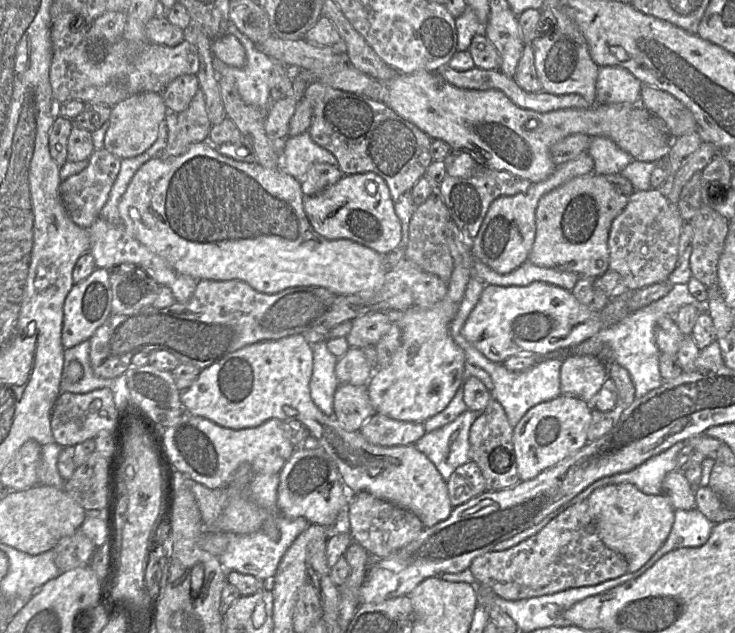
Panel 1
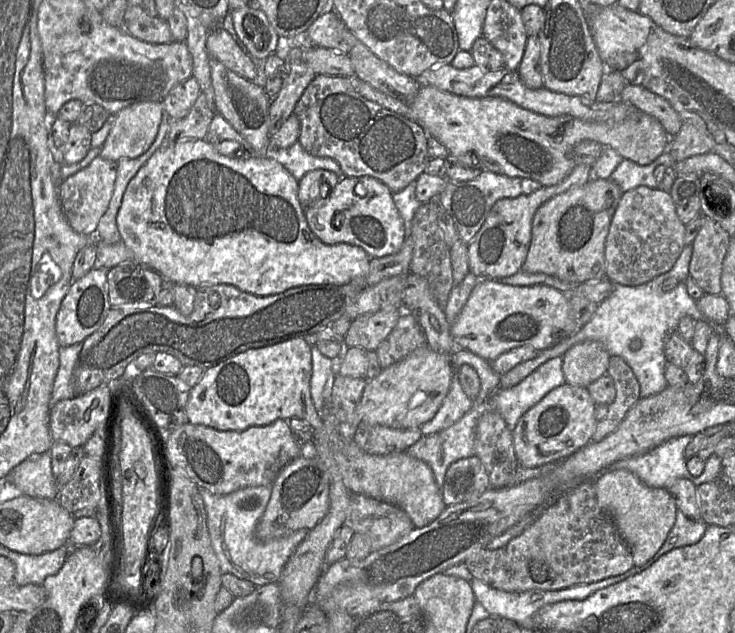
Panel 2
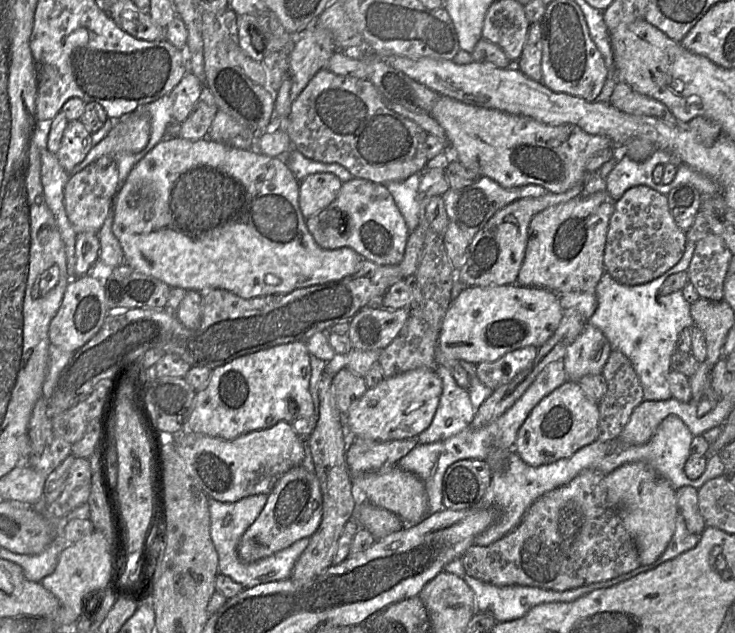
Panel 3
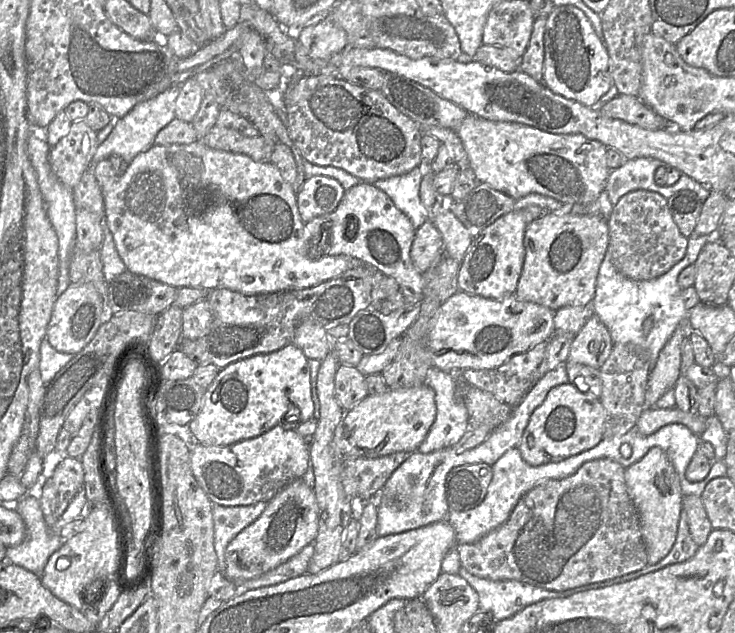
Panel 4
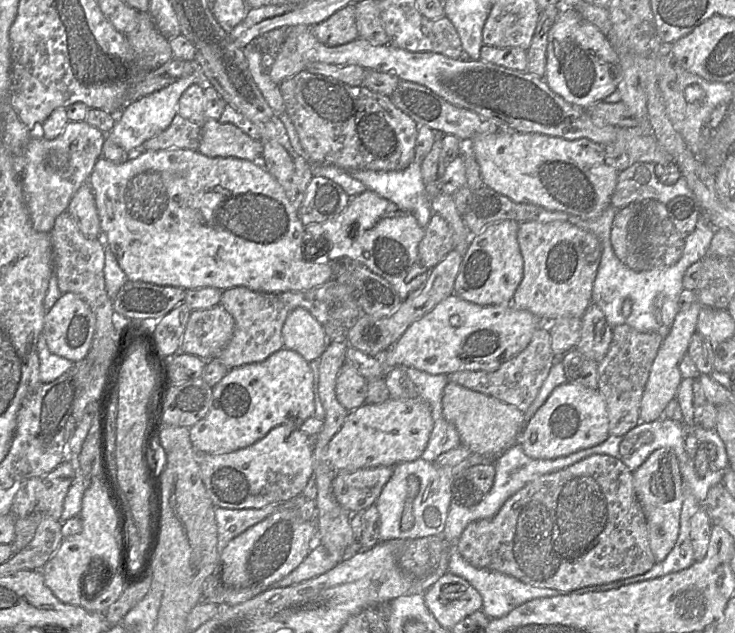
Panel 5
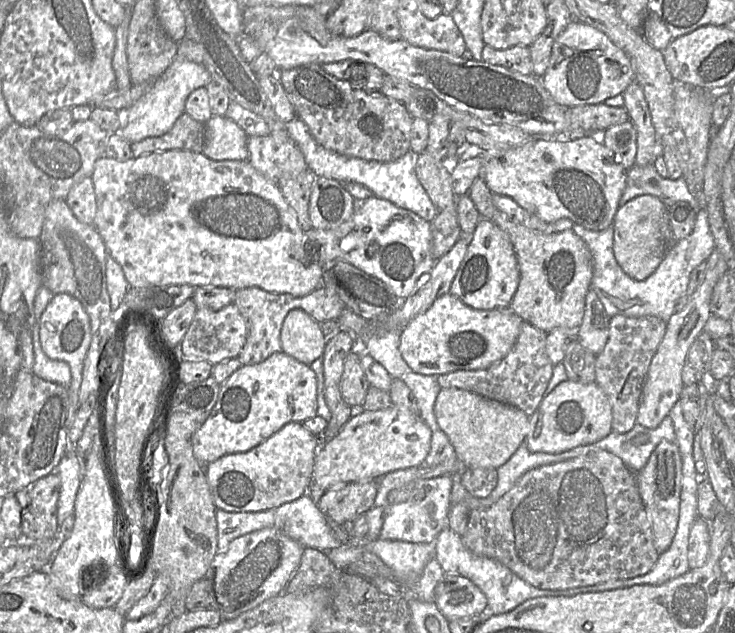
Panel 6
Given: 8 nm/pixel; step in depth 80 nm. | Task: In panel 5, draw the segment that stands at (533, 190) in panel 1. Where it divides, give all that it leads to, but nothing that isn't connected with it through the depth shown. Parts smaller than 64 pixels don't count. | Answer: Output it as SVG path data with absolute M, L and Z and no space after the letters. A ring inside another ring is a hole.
M503 220L488 225L477 235L471 235L454 282L454 294L482 306L512 303L523 277L523 257L517 240L518 228L519 222Z

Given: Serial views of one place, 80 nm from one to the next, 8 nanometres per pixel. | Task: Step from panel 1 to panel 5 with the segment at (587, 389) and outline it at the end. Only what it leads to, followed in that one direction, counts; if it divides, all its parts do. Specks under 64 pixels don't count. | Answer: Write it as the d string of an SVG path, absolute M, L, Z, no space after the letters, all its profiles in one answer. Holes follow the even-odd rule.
M591 302L581 317L580 338L575 349L598 363L608 352L611 341L612 328L600 307Z

